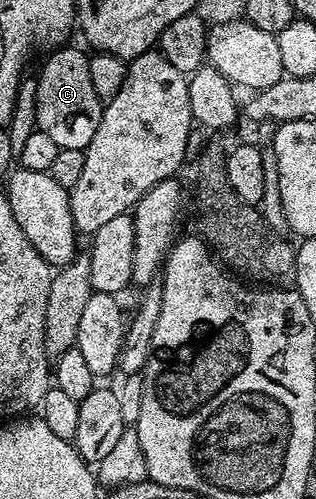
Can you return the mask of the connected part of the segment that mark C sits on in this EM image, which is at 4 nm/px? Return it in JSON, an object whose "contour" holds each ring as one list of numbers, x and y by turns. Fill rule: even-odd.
{"contour":[[66,46,58,50,36,74,36,116,37,129,48,132,60,148,86,149,86,145,96,136,96,128,102,119,103,99,96,96,92,88,90,60,85,49,77,50]]}

